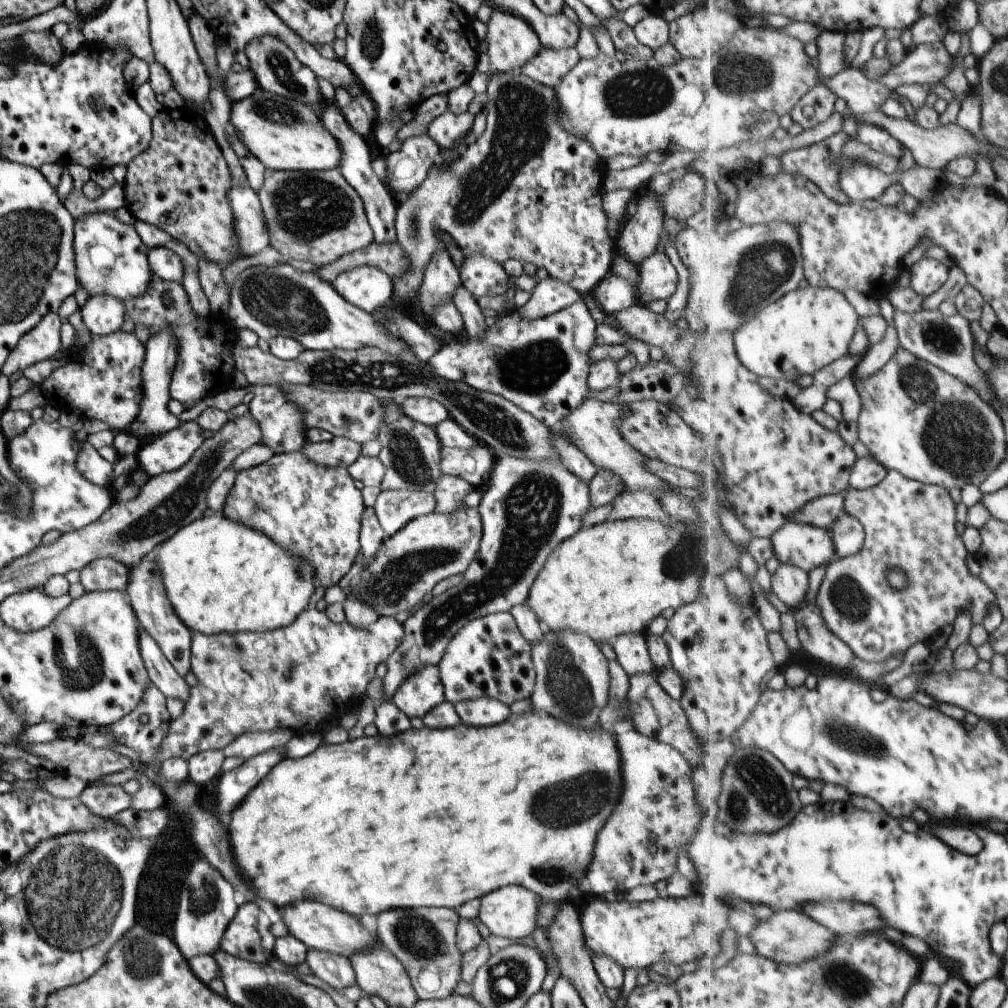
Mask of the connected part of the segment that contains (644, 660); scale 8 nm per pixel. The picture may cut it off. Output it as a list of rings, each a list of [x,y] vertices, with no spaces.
[[[622,634],[609,643],[626,674],[650,674],[654,668],[646,642],[646,634]]]

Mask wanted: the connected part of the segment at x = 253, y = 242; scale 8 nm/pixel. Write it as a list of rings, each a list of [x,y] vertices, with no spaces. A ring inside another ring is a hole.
[[[232,185],[228,190],[228,202],[234,214],[240,256],[256,256],[270,245],[270,230],[266,226],[259,196],[250,185],[248,188]]]

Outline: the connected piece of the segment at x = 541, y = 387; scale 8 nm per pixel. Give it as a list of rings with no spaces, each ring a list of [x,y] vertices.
[[[582,298],[572,306],[558,310],[556,314],[538,318],[536,322],[520,318],[516,310],[509,311],[489,325],[484,340],[470,338],[467,334],[460,340],[450,340],[428,360],[428,366],[430,370],[434,370],[434,374],[438,374],[438,378],[446,378],[448,382],[463,382],[474,390],[506,398],[508,402],[513,402],[518,408],[532,414],[554,433],[562,418],[572,414],[586,400],[589,391],[587,378],[592,366],[590,350],[596,344],[596,327]]]

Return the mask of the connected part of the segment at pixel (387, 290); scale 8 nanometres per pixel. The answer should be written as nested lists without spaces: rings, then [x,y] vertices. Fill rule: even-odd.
[[[358,266],[342,272],[333,287],[350,304],[370,314],[390,304],[394,292],[390,275],[373,266]]]

